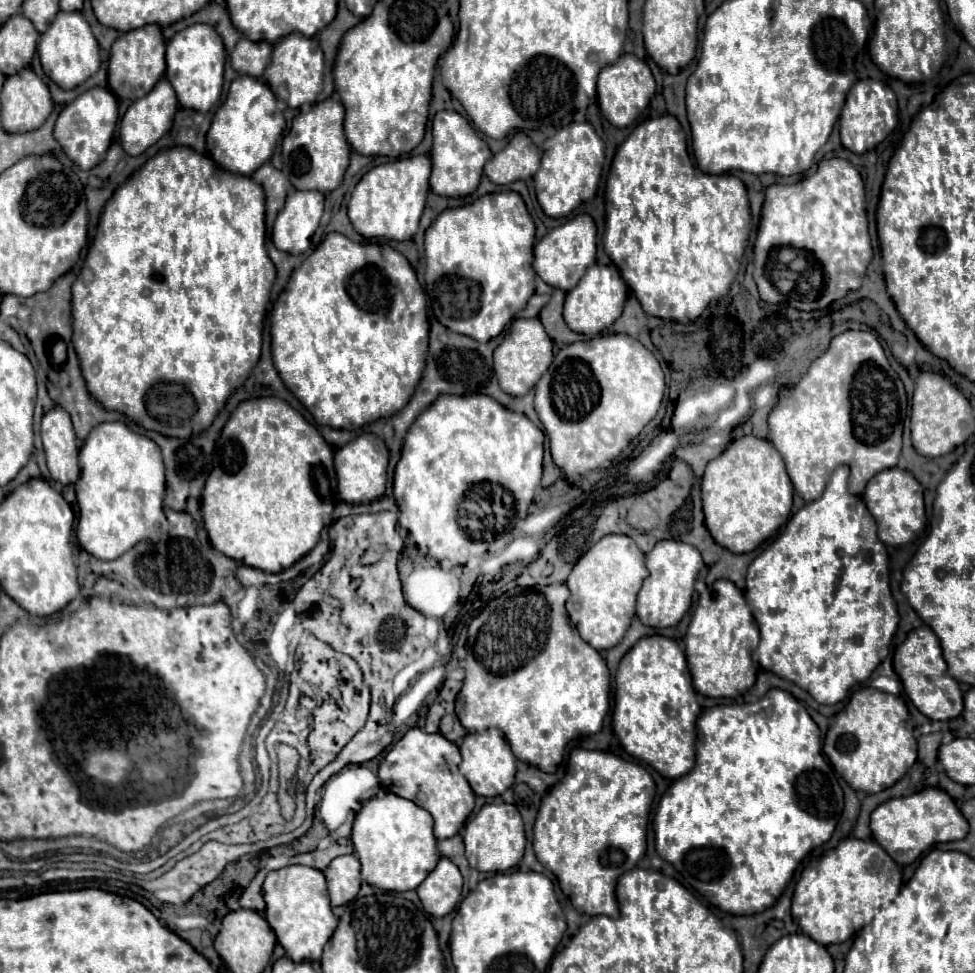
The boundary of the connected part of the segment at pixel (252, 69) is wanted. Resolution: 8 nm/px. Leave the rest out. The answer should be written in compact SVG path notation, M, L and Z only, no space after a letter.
M241 38L231 52L231 66L239 74L249 74L259 78L271 58L273 46L269 42L253 42L249 38Z

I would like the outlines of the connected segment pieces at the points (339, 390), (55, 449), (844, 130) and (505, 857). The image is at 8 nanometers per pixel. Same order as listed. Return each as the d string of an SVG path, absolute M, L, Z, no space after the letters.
M331 232L325 236L325 240L319 244L319 248L293 272L291 282L287 284L283 294L279 294L277 302L273 304L273 314L271 314L273 364L275 364L281 380L285 382L285 386L313 414L317 424L331 426L331 428L343 428L343 430L359 430L361 426L365 426L369 422L393 416L413 396L413 392L421 380L421 374L425 370L425 358L427 358L427 348L429 348L429 322L427 322L425 304L427 304L425 294L423 294L423 288L417 280L417 274L401 252L397 252L389 244L373 244L373 242L357 244L339 232Z
M55 406L45 412L41 422L41 440L51 478L61 484L73 484L79 478L77 440L69 414Z
M858 80L849 90L839 118L839 132L843 146L855 154L863 154L867 150L873 150L879 142L883 142L897 125L897 101L893 90L881 81Z
M505 802L485 804L475 818L467 820L463 828L463 842L465 842L467 858L475 870L505 872L515 868L523 858L523 850L527 842L519 810L513 804L505 804Z

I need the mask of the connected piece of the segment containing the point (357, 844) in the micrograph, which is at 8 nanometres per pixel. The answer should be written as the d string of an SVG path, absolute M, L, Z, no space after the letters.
M381 792L361 806L353 822L351 842L361 860L363 880L381 890L415 890L439 862L431 814L393 792Z

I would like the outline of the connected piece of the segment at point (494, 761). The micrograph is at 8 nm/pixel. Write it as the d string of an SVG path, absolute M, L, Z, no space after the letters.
M493 728L485 730L485 732L469 732L461 744L461 756L463 756L463 762L459 764L459 770L467 778L467 782L471 784L473 792L479 796L487 796L487 798L499 796L515 780L517 758L513 756L511 746L503 738L503 734Z

